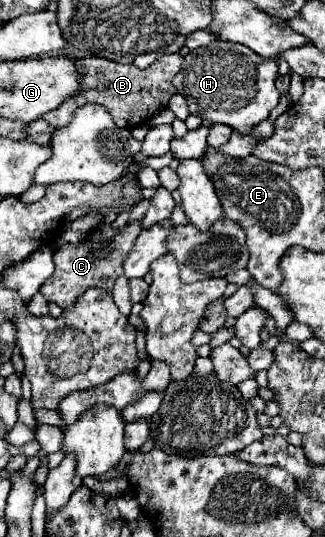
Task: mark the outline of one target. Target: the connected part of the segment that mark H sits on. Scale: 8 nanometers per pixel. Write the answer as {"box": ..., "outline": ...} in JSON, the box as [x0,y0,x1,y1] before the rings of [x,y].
{"box":[174,41,278,133],"outline":[[[214,41],[206,47],[194,49],[184,57],[182,69],[180,73],[174,77],[174,85],[178,89],[178,93],[182,97],[186,97],[188,109],[192,115],[202,117],[204,121],[208,121],[210,125],[214,123],[224,123],[230,125],[234,131],[238,133],[252,133],[254,127],[268,119],[270,111],[278,105],[278,89],[274,87],[278,79],[278,63],[272,59],[262,59],[256,53],[250,53],[250,49],[246,49],[246,45],[238,45],[238,43],[230,43],[230,41]]]}

